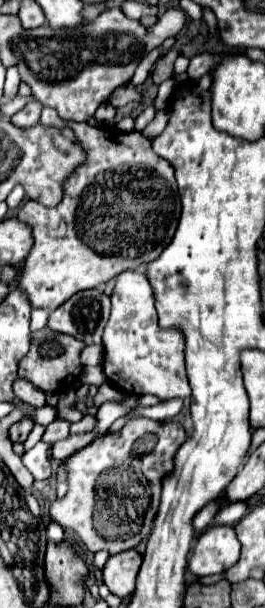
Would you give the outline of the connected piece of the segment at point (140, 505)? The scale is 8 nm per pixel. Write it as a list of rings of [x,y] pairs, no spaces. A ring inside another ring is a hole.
[[[144,416],[130,418],[122,430],[110,432],[108,436],[102,436],[94,440],[92,444],[76,450],[68,458],[62,460],[66,466],[66,482],[68,482],[68,494],[56,502],[50,504],[50,518],[58,522],[64,530],[74,532],[88,552],[100,552],[106,550],[110,556],[120,554],[124,550],[136,548],[140,542],[144,542],[150,536],[152,520],[158,512],[160,504],[160,490],[162,490],[162,476],[172,470],[172,458],[176,448],[186,440],[186,430],[174,422],[158,422]],[[110,468],[124,468],[132,474],[106,474]]]

